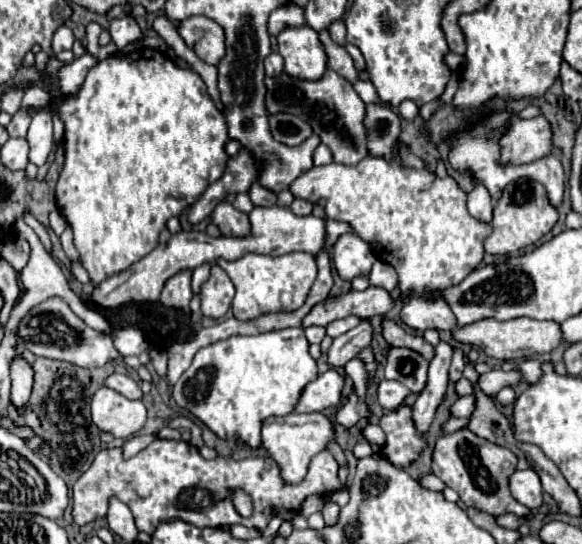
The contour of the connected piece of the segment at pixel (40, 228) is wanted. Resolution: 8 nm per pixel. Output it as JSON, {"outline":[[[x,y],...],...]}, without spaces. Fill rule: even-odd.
{"outline":[[[24,211],[24,221],[26,221],[34,231],[36,231],[36,235],[38,235],[38,237],[40,237],[40,241],[44,243],[44,247],[50,251],[50,247],[52,247],[52,245],[50,245],[50,237],[48,237],[46,227],[44,227],[44,225],[42,225],[42,223],[40,223],[40,221],[30,213],[30,211]]]}

